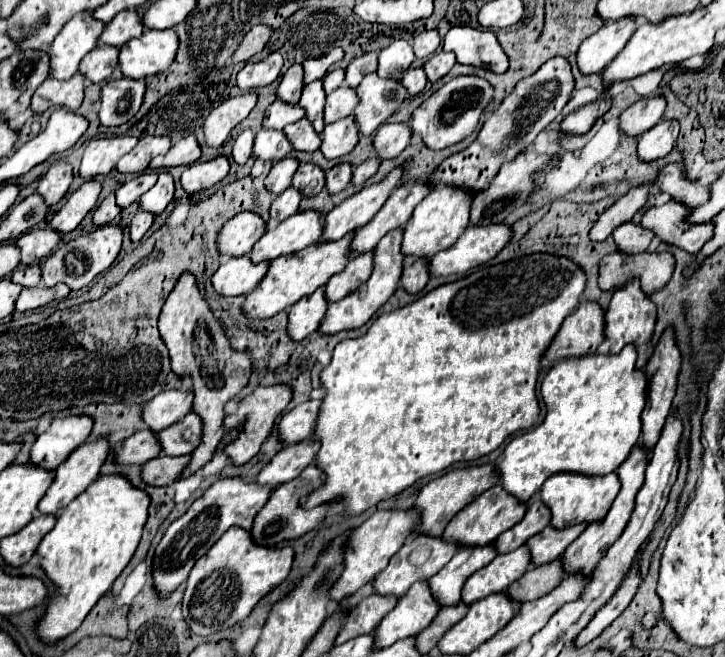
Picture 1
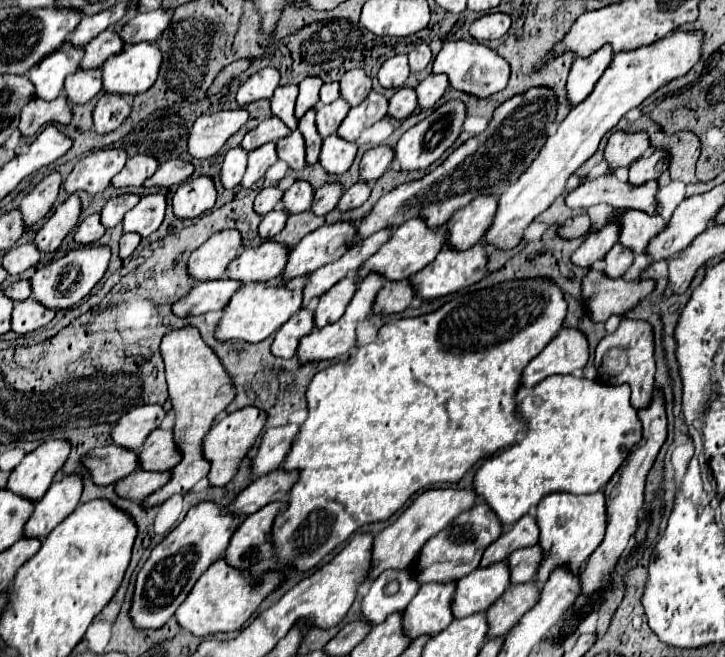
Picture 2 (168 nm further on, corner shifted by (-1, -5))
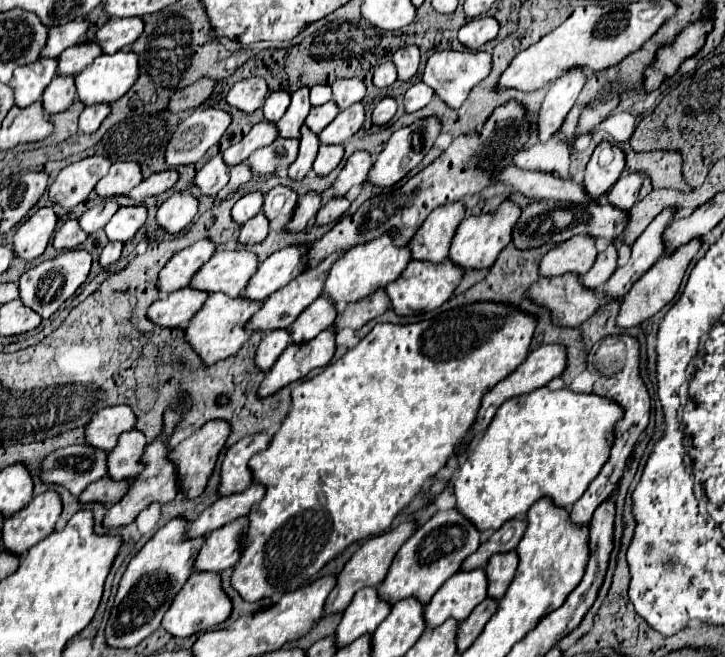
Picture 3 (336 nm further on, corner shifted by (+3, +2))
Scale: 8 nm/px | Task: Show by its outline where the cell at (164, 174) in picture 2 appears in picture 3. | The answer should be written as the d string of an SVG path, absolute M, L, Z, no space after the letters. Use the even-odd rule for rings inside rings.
M166 170L166 172L158 172L158 174L152 174L150 178L142 180L130 194L128 198L136 200L136 202L144 202L146 198L150 196L158 196L166 190L172 190L174 184L178 180L178 172L176 170Z

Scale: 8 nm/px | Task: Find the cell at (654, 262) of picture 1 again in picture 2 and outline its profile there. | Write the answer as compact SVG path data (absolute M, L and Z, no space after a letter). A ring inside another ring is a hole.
M590 269L582 281L582 295L590 317L606 321L610 315L624 315L640 299L648 297L656 287L654 279L610 279L596 269Z

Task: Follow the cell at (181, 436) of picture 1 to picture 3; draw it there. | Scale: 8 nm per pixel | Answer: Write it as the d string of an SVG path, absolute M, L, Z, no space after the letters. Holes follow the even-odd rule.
M130 430L124 432L118 438L118 444L108 452L106 456L106 466L108 466L108 476L112 480L124 480L124 478L134 478L138 472L142 472L142 462L140 456L144 452L146 438L142 432Z

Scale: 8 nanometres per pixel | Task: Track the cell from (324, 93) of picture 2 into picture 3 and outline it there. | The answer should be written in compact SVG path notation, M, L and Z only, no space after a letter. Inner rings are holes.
M312 86L310 88L310 104L312 106L320 106L332 100L332 90L330 86Z

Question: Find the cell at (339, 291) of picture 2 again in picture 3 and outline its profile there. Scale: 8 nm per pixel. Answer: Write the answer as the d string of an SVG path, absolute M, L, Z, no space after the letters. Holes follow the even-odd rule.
M324 296L316 298L316 302L310 304L310 308L306 308L306 312L302 312L302 316L298 316L298 320L290 326L292 344L302 344L316 338L322 330L330 328L334 318L336 308L330 304L330 300L324 300Z

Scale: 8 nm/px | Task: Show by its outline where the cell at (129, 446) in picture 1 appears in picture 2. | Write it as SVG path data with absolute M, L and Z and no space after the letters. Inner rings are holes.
M106 445L88 451L84 465L90 469L96 485L108 485L138 471L138 453L126 451L126 447Z

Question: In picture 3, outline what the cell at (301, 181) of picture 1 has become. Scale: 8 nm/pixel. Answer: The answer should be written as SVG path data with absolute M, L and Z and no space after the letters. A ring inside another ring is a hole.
M276 186L264 196L264 206L262 212L268 220L274 220L278 216L292 216L296 208L298 194L286 186Z

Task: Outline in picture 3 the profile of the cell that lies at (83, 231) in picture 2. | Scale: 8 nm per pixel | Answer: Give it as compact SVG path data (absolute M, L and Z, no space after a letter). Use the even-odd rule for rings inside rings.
M68 220L64 222L64 226L56 232L56 236L52 238L52 246L56 250L74 250L76 246L80 246L86 240L86 234L80 230L78 220Z

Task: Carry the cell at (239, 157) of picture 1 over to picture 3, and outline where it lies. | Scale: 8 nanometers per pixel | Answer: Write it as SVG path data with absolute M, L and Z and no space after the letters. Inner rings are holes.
M222 154L214 156L208 164L204 164L194 178L194 186L206 196L216 196L226 184L228 184L228 166L224 164Z

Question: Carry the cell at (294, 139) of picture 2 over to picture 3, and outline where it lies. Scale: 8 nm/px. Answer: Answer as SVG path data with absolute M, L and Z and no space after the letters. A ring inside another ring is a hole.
M274 140L270 146L256 150L248 158L248 166L254 176L272 176L278 170L286 170L298 156L298 140Z

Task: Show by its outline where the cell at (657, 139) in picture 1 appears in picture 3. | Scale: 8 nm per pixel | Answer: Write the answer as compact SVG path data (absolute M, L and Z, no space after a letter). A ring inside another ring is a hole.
M624 172L618 178L618 182L614 184L614 188L608 192L606 202L608 204L614 204L614 208L622 208L624 212L630 212L630 208L638 200L642 178L644 178L642 172L632 172L632 174L630 172Z

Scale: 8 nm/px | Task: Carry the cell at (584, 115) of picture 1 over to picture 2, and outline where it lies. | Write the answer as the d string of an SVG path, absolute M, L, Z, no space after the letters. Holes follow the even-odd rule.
M674 31L670 35L666 35L666 39L658 39L658 43L652 43L650 47L638 47L638 51L620 51L618 55L614 55L612 63L608 65L608 69L604 71L604 75L598 79L594 91L578 105L574 107L568 117L558 125L556 133L552 137L548 137L546 145L542 147L540 155L534 159L534 163L520 175L520 179L516 183L512 183L500 197L500 205L498 205L498 213L496 219L492 223L492 227L486 233L486 241L500 247L500 249L510 249L514 245L520 243L520 239L524 237L524 229L532 223L532 219L536 215L540 215L542 211L546 211L556 197L564 191L566 187L566 179L590 157L594 155L594 151L598 149L600 139L618 125L618 121L636 105L640 105L648 95L652 95L654 91L658 91L660 87L664 87L666 83L670 83L672 79L678 79L682 75L686 75L700 59L702 59L702 43L704 43L704 31Z

